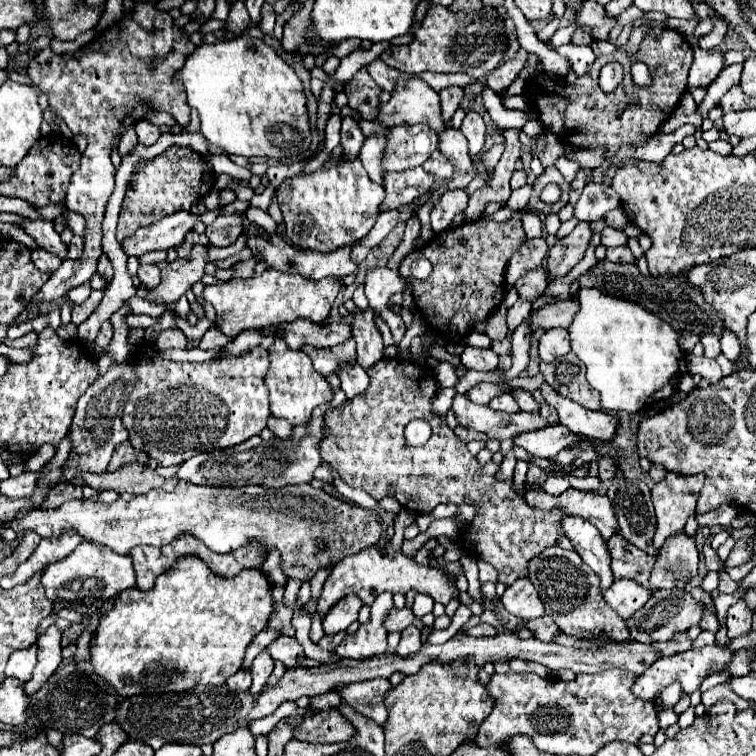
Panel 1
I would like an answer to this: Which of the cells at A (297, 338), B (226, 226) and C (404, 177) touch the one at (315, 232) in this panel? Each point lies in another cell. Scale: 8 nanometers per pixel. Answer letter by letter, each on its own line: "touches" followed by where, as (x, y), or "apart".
A: apart
B: apart
C: touches (384, 197)

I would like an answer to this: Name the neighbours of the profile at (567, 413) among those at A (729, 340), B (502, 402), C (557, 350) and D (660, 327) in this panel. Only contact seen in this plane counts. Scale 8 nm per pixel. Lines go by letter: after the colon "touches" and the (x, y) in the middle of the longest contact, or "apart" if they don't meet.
A: apart
B: apart
C: apart
D: touches (607, 411)

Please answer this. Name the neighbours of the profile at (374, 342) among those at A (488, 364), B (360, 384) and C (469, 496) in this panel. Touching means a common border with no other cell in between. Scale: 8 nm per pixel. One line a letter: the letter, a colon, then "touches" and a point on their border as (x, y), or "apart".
A: apart
B: touches (361, 366)
C: touches (375, 364)

